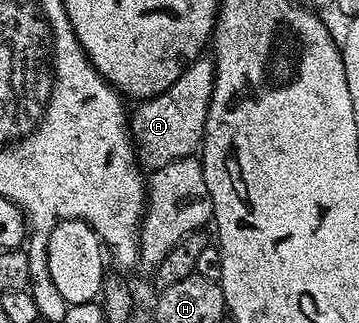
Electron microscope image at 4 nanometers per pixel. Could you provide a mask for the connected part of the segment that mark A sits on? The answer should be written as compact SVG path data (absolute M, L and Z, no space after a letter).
M203 55L186 66L180 79L176 79L168 91L143 100L135 113L133 110L128 129L136 146L137 160L147 170L159 169L176 159L193 157L199 152L213 90L214 63L209 56Z

